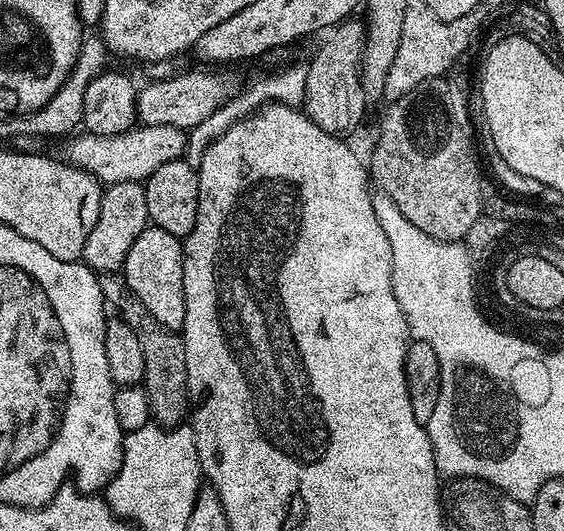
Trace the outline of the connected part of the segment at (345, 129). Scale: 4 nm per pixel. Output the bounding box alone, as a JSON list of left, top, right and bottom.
[303,17,367,137]

